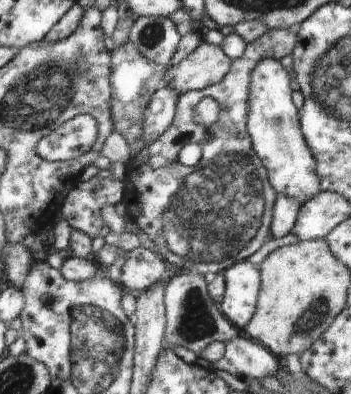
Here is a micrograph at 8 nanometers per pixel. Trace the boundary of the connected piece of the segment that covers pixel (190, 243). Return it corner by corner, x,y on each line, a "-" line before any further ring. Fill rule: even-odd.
292,25
287,29
267,30
259,39
246,43
241,57
232,60
228,72
219,83
179,95
169,129
166,129
159,139
133,154
125,164
124,177
121,181
123,189
121,201
126,205
125,217
129,217
140,231
147,233
164,261
187,274
202,274
204,278
210,280
216,273
223,273
236,262
251,257
251,254
260,249
264,243
269,243
277,193
269,183
267,170
253,151
252,141
246,128
248,91
251,72
260,61
263,61
263,58
276,58
280,61
285,55
292,54
299,28
300,25
-
207,96
213,97
220,109
217,121
209,127
193,120
195,105
-
207,134
213,135
211,141
205,139
-
187,143
197,143
203,150
195,167
185,167
177,163
177,154

